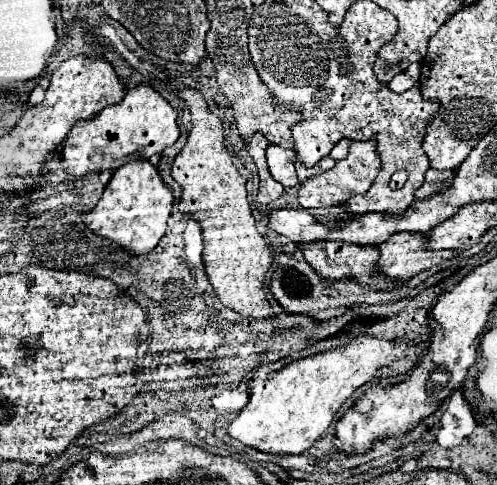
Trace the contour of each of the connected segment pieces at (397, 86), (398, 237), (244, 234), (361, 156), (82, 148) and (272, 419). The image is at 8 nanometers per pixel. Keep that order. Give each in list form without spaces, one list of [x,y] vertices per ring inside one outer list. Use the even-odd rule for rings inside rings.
[[[402,72],[398,76],[394,76],[394,80],[390,80],[390,84],[388,84],[388,88],[392,92],[404,92],[404,90],[414,88],[414,86],[418,86],[418,84],[412,78],[406,78]]]
[[[400,232],[378,246],[378,272],[392,280],[406,280],[422,270],[442,264],[444,260],[458,256],[456,250],[428,250],[422,234]]]
[[[180,86],[180,98],[186,102],[192,118],[188,142],[172,164],[172,178],[182,186],[180,212],[186,212],[200,222],[204,236],[202,260],[220,302],[246,318],[266,318],[270,316],[270,304],[262,290],[262,282],[272,264],[272,252],[268,250],[264,236],[256,230],[252,208],[246,198],[246,180],[232,164],[224,146],[222,122],[208,110],[202,94]],[[232,232],[236,242],[226,240],[228,236],[232,238]]]
[[[350,142],[350,152],[344,160],[336,162],[336,166],[328,172],[322,172],[320,176],[314,176],[306,180],[298,190],[298,204],[302,208],[318,208],[318,206],[334,206],[340,202],[346,202],[354,194],[366,194],[372,186],[376,174],[380,170],[380,158],[376,154],[376,142]]]
[[[150,84],[128,88],[118,104],[98,112],[94,120],[78,120],[78,124],[74,124],[62,148],[64,170],[72,176],[84,176],[86,172],[100,172],[106,168],[116,170],[126,164],[126,158],[150,158],[178,140],[180,130],[176,118],[176,110]]]
[[[356,334],[350,344],[292,360],[278,372],[254,372],[248,382],[250,400],[230,424],[228,434],[242,444],[268,454],[300,454],[324,434],[338,408],[358,386],[370,382],[372,378],[400,372],[402,368],[394,368],[398,362],[404,362],[404,374],[414,360],[414,344],[404,338]]]

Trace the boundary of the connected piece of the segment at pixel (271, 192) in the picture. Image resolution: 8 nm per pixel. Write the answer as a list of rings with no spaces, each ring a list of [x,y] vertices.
[[[266,166],[266,172],[260,174],[260,176],[262,176],[262,180],[260,180],[260,190],[258,190],[258,200],[260,202],[272,202],[272,200],[276,200],[282,194],[284,186],[270,176],[268,166]]]

